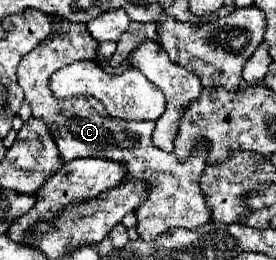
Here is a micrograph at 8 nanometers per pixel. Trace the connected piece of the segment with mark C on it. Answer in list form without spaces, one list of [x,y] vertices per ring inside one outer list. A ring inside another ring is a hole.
[[[55,17],[53,19],[53,25],[51,25],[51,39],[39,43],[21,63],[19,63],[19,73],[17,73],[17,81],[19,85],[23,87],[25,91],[25,99],[27,103],[31,105],[31,111],[33,111],[33,117],[45,121],[45,125],[49,127],[51,131],[51,137],[59,149],[59,155],[65,163],[73,161],[73,159],[81,159],[81,157],[99,157],[99,159],[109,159],[109,161],[117,161],[125,167],[129,167],[129,179],[135,179],[135,181],[143,181],[149,185],[149,205],[141,205],[135,215],[137,215],[137,233],[143,241],[153,241],[155,237],[159,237],[161,233],[173,229],[173,227],[185,227],[185,229],[195,229],[199,225],[205,225],[209,219],[211,219],[211,209],[207,207],[205,203],[205,195],[201,191],[201,175],[203,175],[203,169],[205,169],[205,159],[207,159],[207,143],[203,141],[185,161],[179,161],[173,153],[167,153],[167,151],[161,151],[161,149],[155,149],[155,145],[151,143],[151,123],[135,123],[135,121],[119,121],[115,117],[111,117],[105,109],[103,109],[103,103],[97,101],[95,97],[89,97],[89,95],[75,95],[75,97],[67,97],[67,99],[55,99],[55,95],[51,93],[49,89],[49,79],[51,75],[61,69],[61,67],[67,67],[75,61],[99,61],[99,55],[97,55],[97,47],[99,47],[99,41],[95,41],[91,37],[91,33],[87,33],[87,27],[81,23],[81,25],[75,25],[63,17]]]

